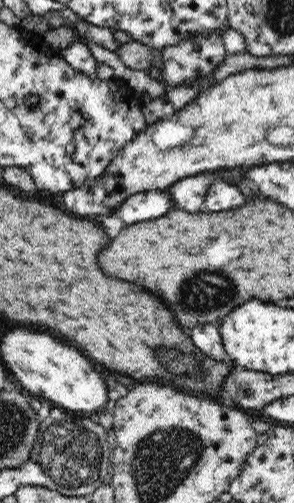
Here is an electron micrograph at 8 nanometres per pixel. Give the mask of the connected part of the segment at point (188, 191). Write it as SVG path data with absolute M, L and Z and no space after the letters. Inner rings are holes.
M222 169L182 178L164 190L167 191L173 201L174 208L179 208L188 213L196 213L204 210L203 201L208 188L214 181L224 180L237 185L238 181L244 177L244 169ZM226 174L228 174L228 179L225 179Z

